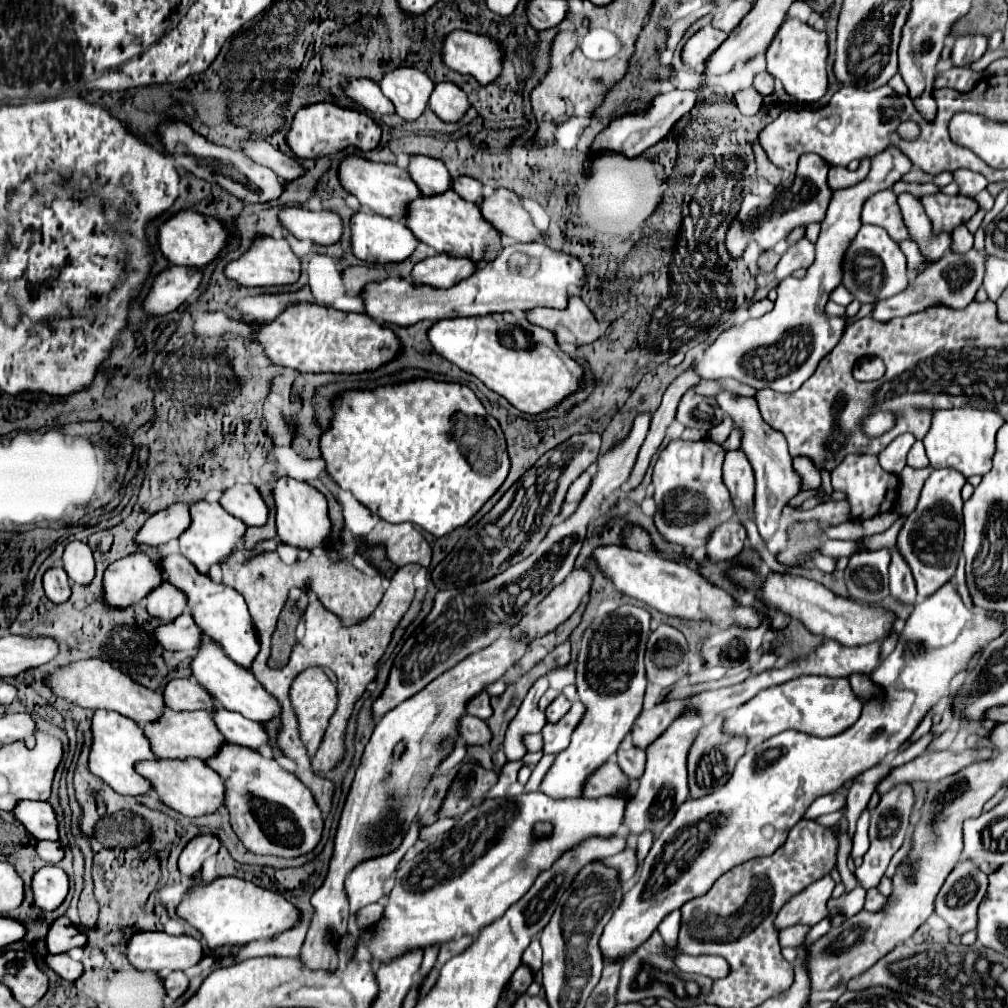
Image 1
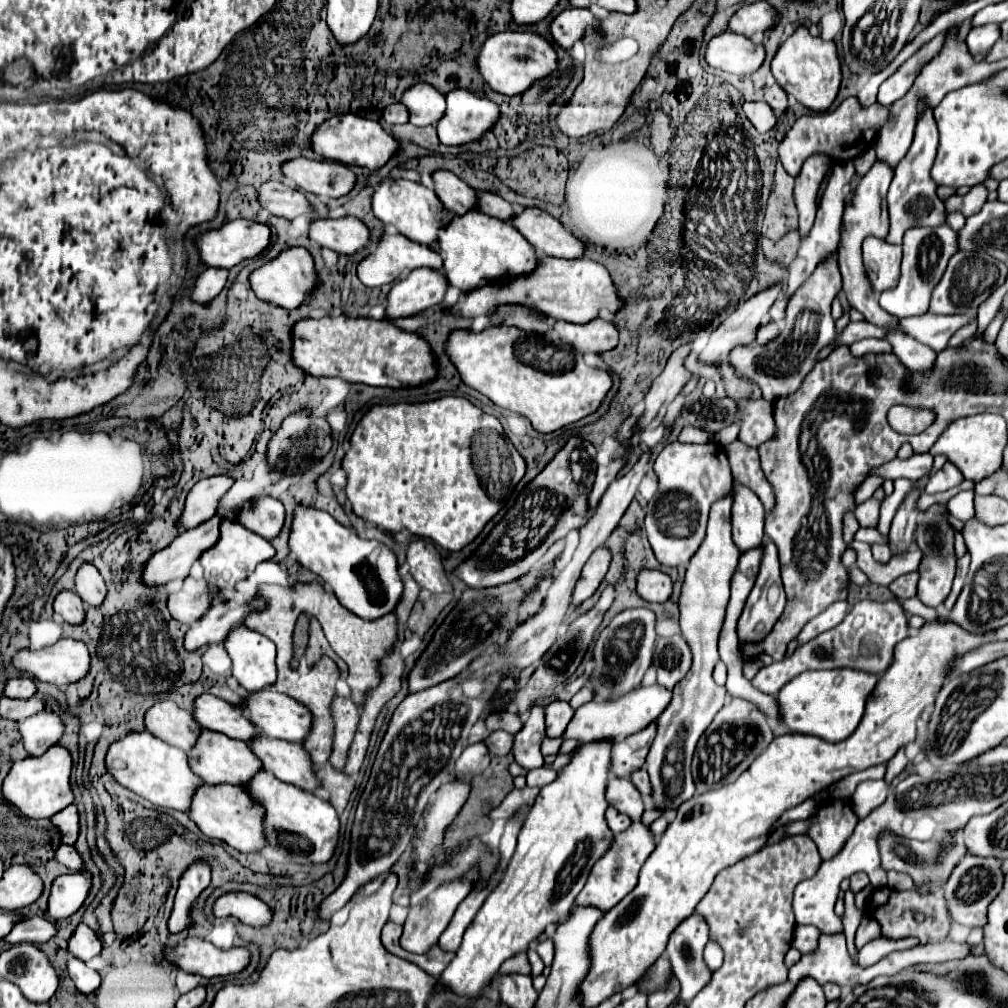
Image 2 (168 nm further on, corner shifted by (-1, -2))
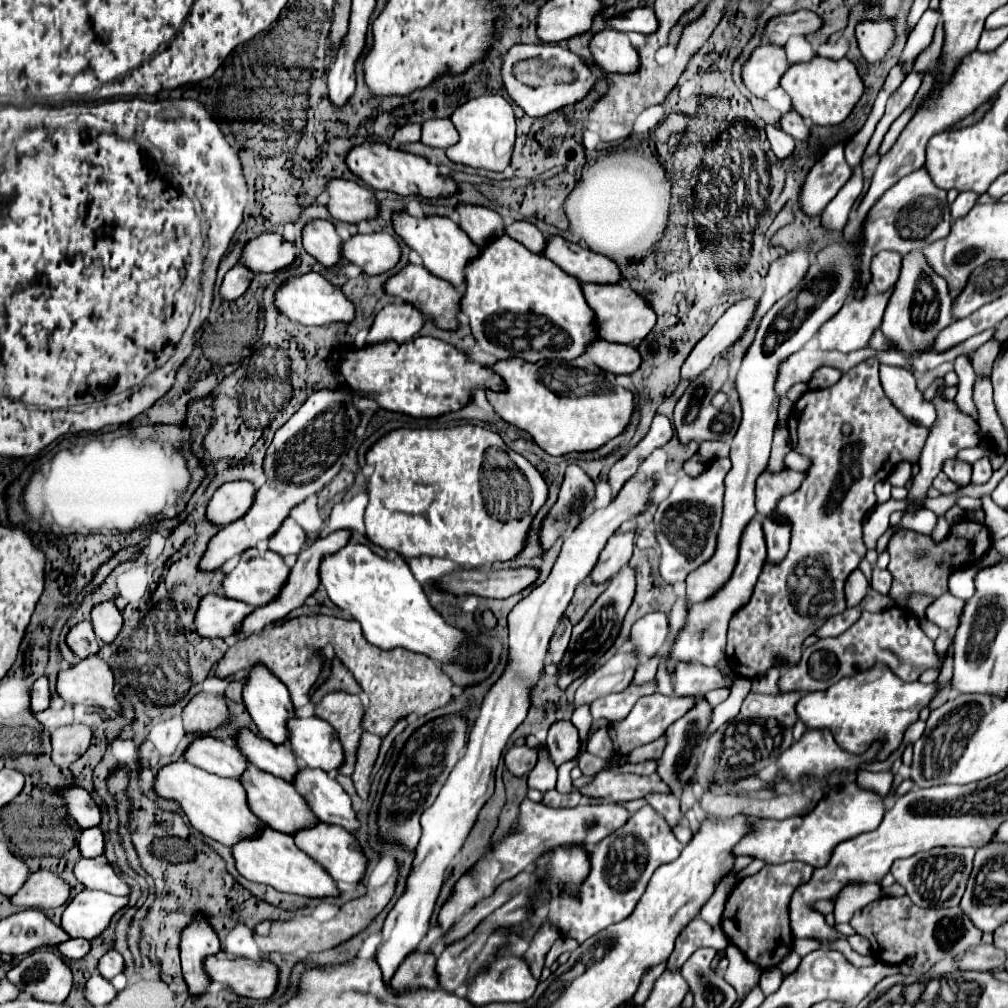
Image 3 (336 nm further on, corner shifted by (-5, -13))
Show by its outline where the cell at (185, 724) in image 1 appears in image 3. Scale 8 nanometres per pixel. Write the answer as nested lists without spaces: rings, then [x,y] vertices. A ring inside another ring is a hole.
[[[251,766],[251,772],[247,772],[247,776],[243,776],[241,782],[245,784],[243,788],[247,788],[247,800],[249,800],[251,808],[253,808],[253,812],[263,822],[267,822],[273,830],[295,836],[301,830],[317,826],[319,820],[313,814],[313,810],[309,808],[307,800],[303,800],[303,796],[291,784],[287,784],[285,780],[279,780],[279,778],[275,778],[271,774],[259,772],[255,766]]]

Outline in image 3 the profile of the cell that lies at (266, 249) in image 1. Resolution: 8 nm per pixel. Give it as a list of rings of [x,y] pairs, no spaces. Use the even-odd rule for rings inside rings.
[[[309,272],[303,276],[289,278],[275,294],[275,304],[281,314],[303,324],[303,326],[329,326],[333,322],[351,324],[355,320],[355,306],[343,296],[339,288],[335,288],[329,280],[325,280],[317,272]]]

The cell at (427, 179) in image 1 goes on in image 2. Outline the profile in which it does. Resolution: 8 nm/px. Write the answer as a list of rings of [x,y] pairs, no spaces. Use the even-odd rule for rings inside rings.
[[[439,169],[433,171],[431,179],[439,201],[449,213],[465,213],[469,207],[475,207],[477,191],[471,189],[465,181],[461,181],[455,173]]]

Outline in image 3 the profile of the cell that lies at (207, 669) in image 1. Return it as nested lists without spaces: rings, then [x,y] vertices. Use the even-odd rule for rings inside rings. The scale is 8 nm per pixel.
[[[317,716],[291,718],[287,728],[291,732],[289,746],[301,766],[321,768],[327,774],[335,774],[343,766],[343,746],[329,722]]]

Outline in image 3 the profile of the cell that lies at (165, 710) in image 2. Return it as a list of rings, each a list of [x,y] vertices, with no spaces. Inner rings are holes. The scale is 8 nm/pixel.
[[[199,736],[187,748],[185,760],[199,766],[201,770],[235,780],[239,780],[249,766],[247,756],[239,748],[211,736]]]

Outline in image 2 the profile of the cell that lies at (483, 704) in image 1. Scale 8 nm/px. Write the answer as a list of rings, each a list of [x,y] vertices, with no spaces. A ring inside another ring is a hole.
[[[493,711],[493,713],[487,713],[483,717],[485,725],[489,731],[495,731],[495,729],[503,729],[507,733],[517,733],[519,727],[521,727],[521,719],[517,717],[517,713],[511,713],[511,711]]]

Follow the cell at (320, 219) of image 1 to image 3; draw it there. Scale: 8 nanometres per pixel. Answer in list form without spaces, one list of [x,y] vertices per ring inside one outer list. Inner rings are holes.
[[[357,234],[343,244],[343,258],[373,276],[393,270],[401,258],[401,248],[391,234]]]

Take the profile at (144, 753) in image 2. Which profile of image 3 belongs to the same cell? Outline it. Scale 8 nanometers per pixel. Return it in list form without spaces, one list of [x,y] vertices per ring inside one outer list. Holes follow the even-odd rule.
[[[179,760],[179,762],[173,762],[161,768],[157,782],[155,782],[155,790],[163,798],[179,802],[197,832],[225,846],[237,844],[241,840],[259,838],[261,832],[267,828],[267,824],[251,812],[247,804],[247,792],[239,780],[227,780],[215,774],[209,774],[201,768],[195,768],[193,764],[185,760]]]

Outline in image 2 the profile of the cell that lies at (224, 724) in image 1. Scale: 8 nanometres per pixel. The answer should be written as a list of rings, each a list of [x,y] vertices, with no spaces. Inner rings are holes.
[[[257,735],[249,741],[249,747],[263,767],[281,781],[295,783],[305,791],[315,791],[315,787],[319,787],[319,781],[313,775],[313,763],[303,745]]]

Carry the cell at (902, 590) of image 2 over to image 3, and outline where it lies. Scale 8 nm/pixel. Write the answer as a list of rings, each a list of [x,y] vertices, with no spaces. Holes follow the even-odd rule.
[[[959,520],[949,528],[949,534],[937,542],[927,534],[917,534],[911,530],[903,530],[897,532],[891,540],[889,540],[889,554],[891,554],[891,562],[887,566],[887,570],[893,576],[893,586],[891,586],[891,596],[893,598],[901,598],[907,592],[925,592],[925,594],[933,594],[933,596],[941,596],[947,592],[947,580],[953,572],[961,570],[963,566],[975,564],[979,562],[987,550],[991,546],[991,532],[987,530],[987,526],[971,522],[971,520]]]

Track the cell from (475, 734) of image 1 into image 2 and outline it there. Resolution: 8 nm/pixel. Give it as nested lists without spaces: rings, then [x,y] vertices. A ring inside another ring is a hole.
[[[491,731],[491,735],[485,739],[485,745],[491,755],[507,755],[511,751],[511,733],[507,731]]]

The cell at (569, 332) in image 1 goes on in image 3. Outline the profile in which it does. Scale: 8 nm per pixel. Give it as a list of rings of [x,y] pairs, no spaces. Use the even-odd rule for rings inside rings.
[[[595,340],[595,344],[587,348],[585,356],[591,358],[599,368],[611,372],[613,376],[633,374],[641,366],[641,356],[637,348],[629,344],[611,344],[607,340]]]

